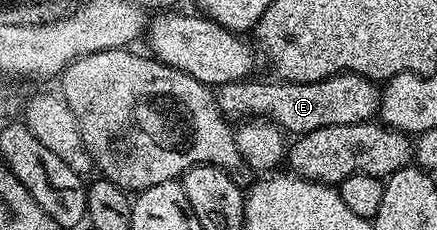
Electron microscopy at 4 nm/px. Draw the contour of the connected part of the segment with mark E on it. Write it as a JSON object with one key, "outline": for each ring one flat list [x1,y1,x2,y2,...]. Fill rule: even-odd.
{"outline":[[340,72,319,82,274,79,273,84,264,84,253,79,222,84,216,89,217,105,226,118,268,118,286,134,304,134,311,130,323,130,323,126,364,124,372,121,381,107,378,85,358,72]]}

